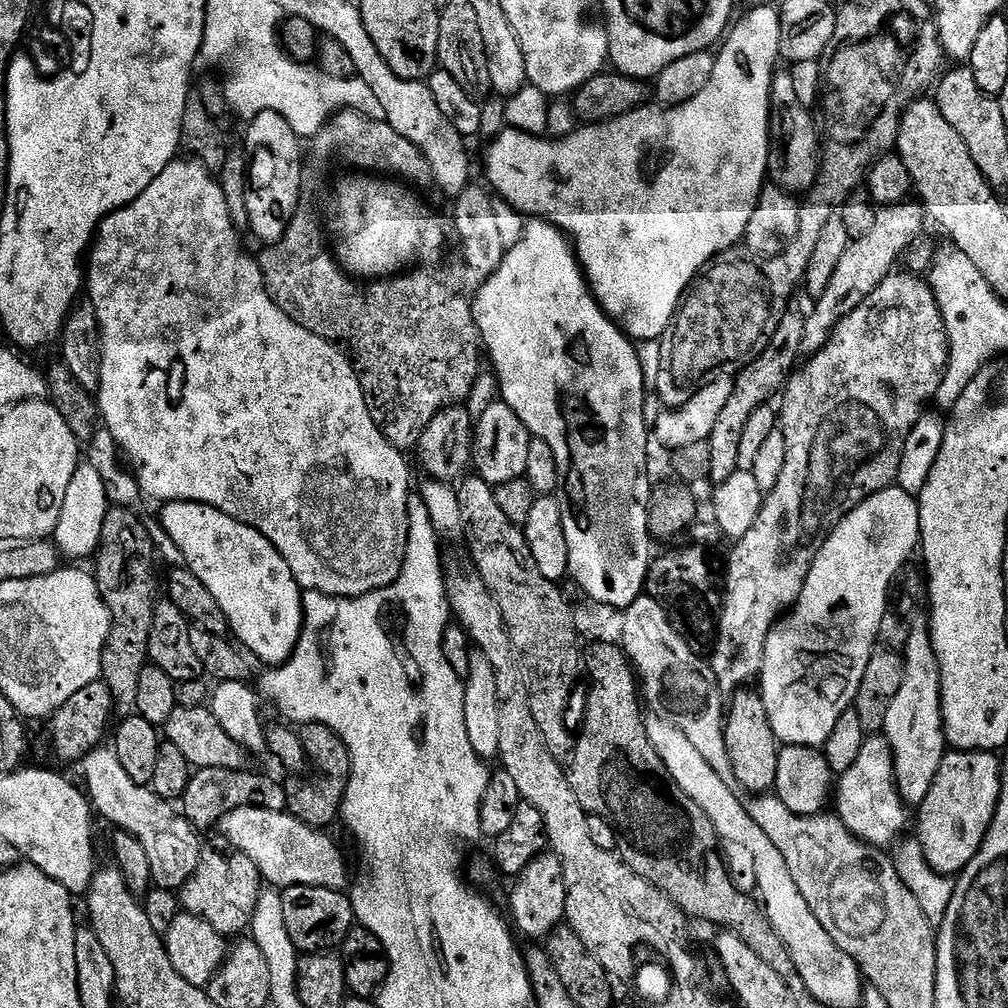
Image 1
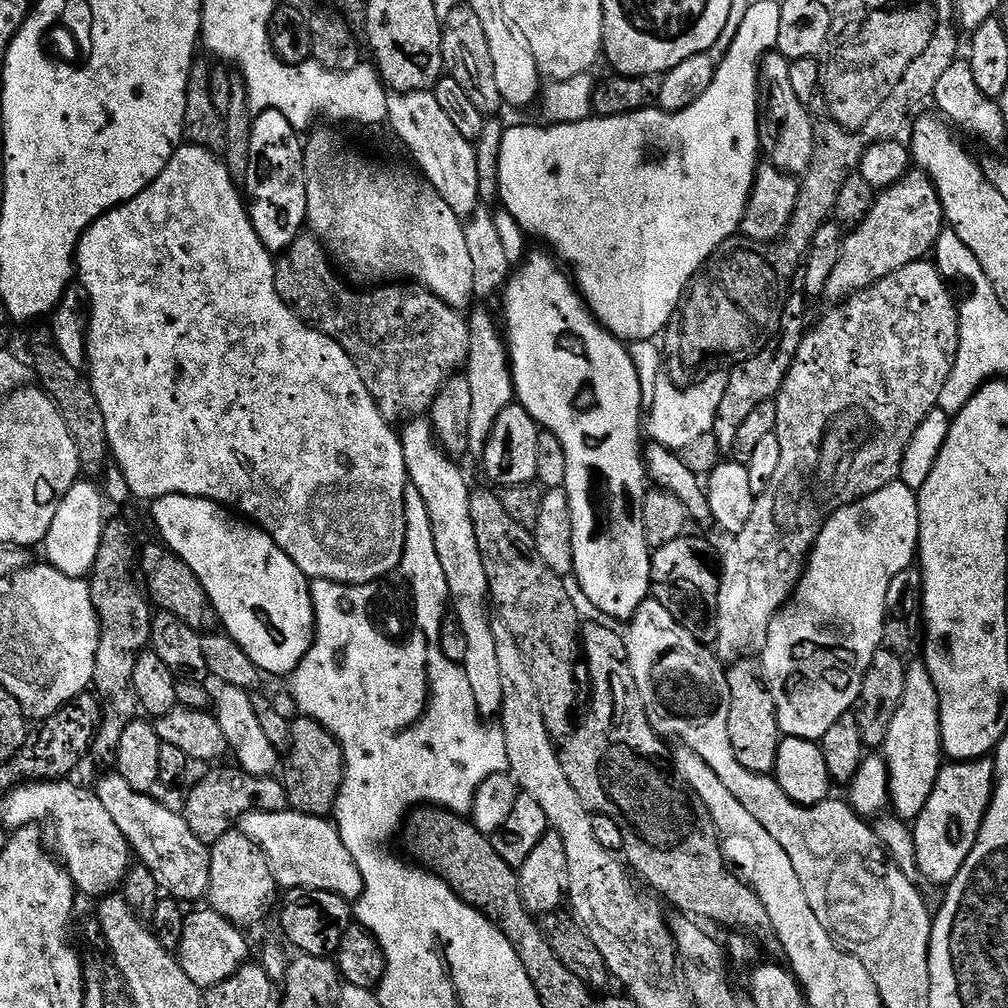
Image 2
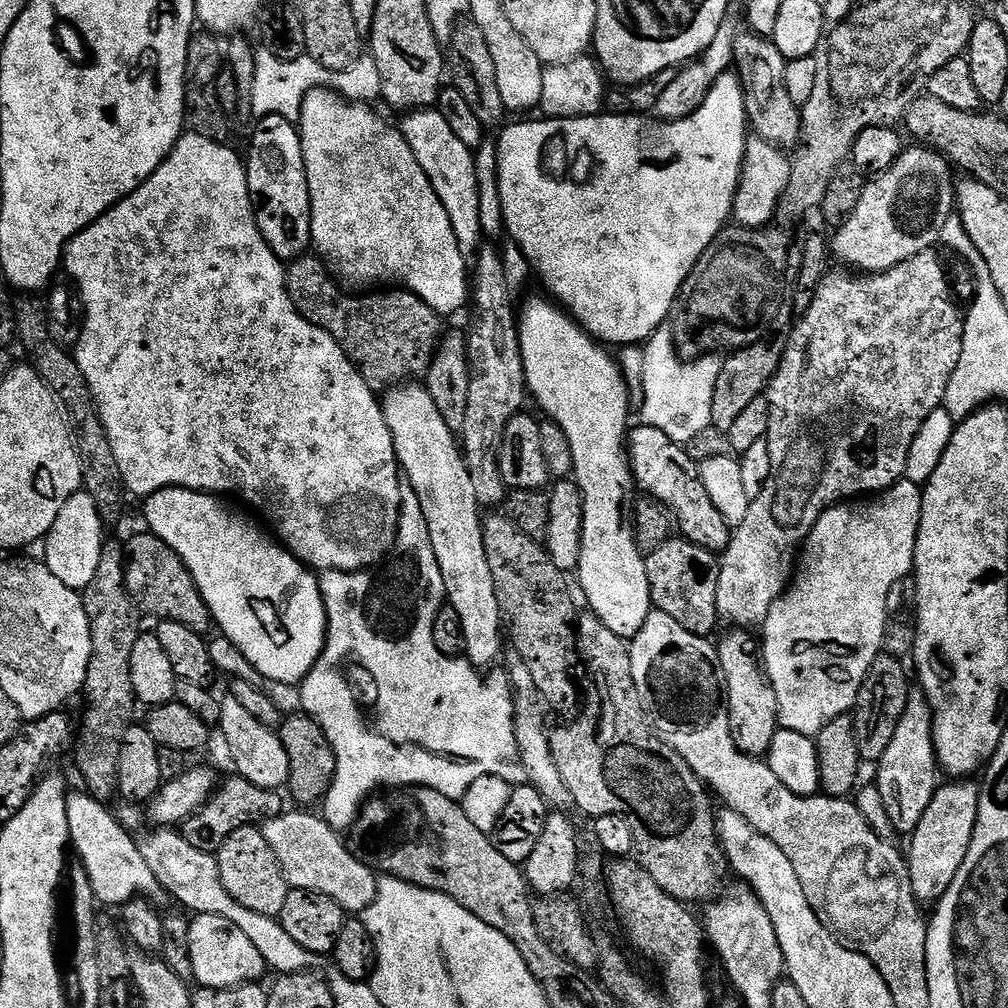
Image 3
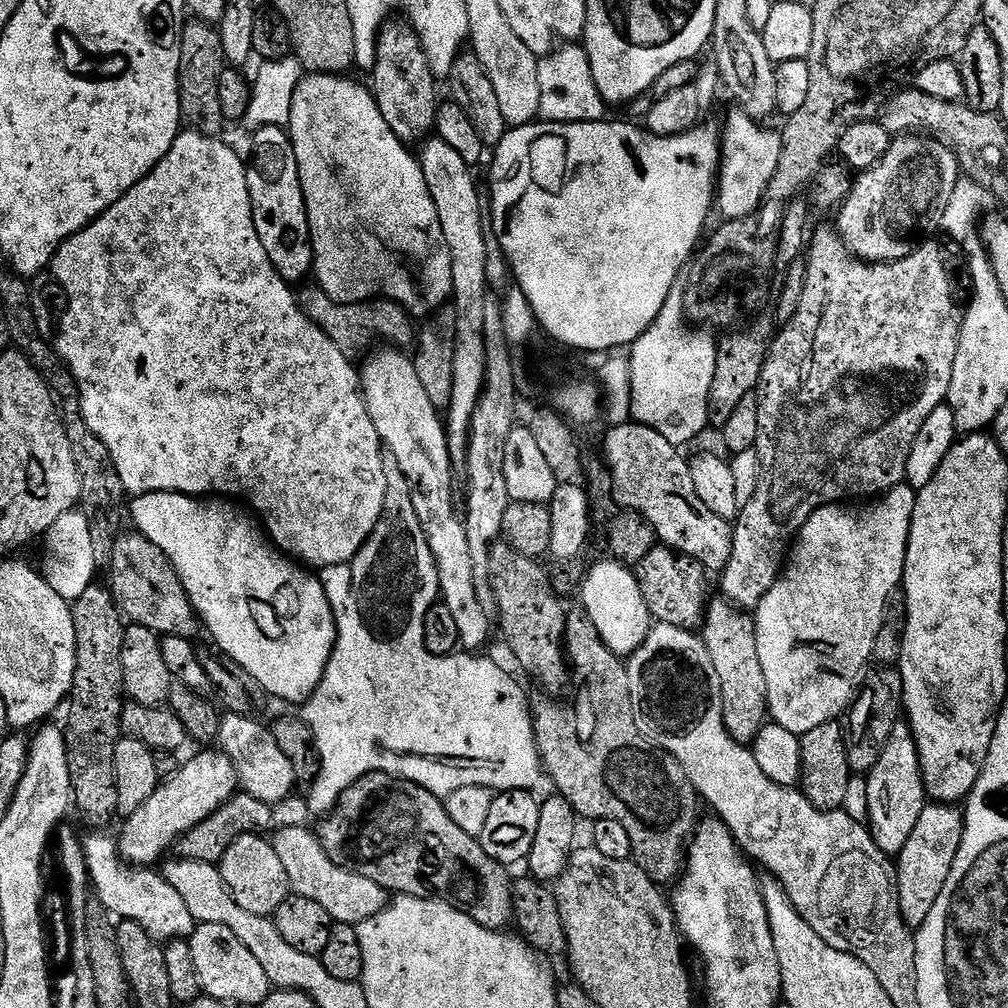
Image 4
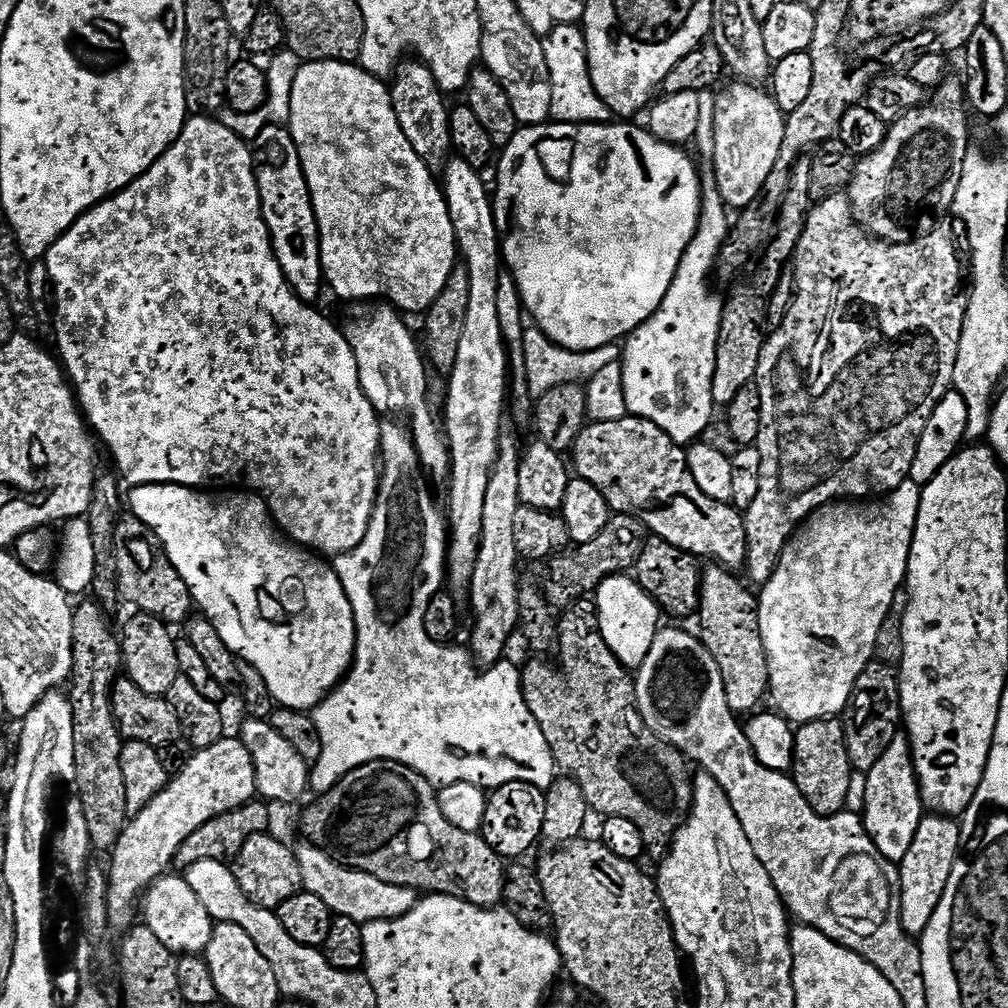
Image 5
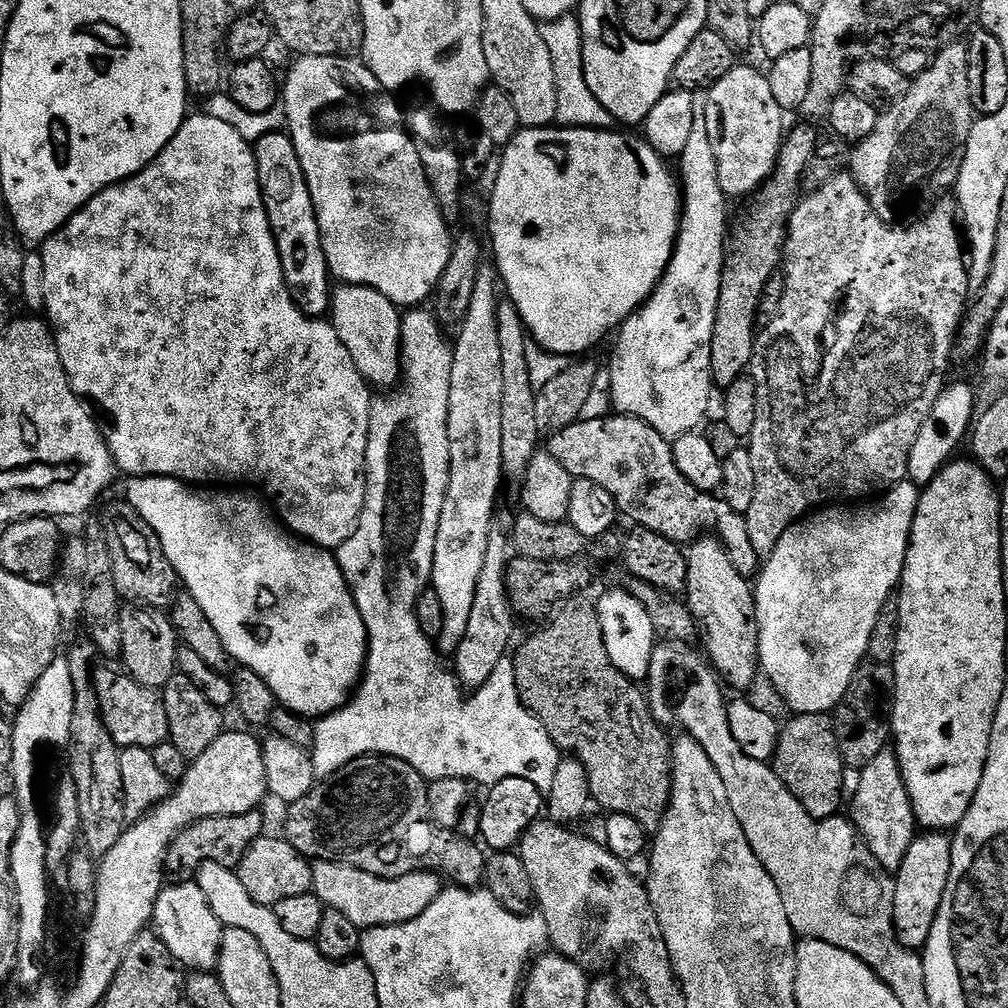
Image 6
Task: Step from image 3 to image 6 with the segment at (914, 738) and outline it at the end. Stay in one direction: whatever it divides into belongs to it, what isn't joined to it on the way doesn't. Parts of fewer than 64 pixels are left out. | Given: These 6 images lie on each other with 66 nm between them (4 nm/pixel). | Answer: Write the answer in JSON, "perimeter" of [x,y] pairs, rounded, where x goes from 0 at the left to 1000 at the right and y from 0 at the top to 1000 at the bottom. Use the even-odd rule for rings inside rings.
{"perimeter":[[[878,744],[856,763],[851,788],[844,791],[845,807],[843,813],[849,818],[850,826],[858,839],[871,851],[876,861],[888,863],[895,859],[899,843],[903,843],[911,825],[909,810],[899,784],[899,776],[893,767],[893,754],[888,745]]]}

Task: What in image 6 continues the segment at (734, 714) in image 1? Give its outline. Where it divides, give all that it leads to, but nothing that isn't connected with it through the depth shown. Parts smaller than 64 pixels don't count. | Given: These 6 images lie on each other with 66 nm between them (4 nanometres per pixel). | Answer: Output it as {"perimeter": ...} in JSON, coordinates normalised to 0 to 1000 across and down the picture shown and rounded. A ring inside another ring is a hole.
{"perimeter":[[[698,530],[682,541],[681,573],[681,598],[690,614],[692,635],[698,638],[697,646],[701,654],[723,684],[744,682],[755,661],[750,589],[743,572],[732,569],[714,535],[706,530]]]}

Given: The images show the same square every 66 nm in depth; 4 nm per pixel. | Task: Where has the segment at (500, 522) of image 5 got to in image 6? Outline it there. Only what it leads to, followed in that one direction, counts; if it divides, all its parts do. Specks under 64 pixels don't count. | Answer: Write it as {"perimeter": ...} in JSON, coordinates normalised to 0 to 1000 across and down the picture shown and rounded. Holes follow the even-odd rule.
{"perimeter":[[[490,522],[483,542],[482,558],[478,560],[477,572],[474,573],[465,620],[462,621],[462,629],[450,648],[450,666],[461,686],[469,687],[481,680],[486,675],[486,670],[494,663],[495,657],[503,652],[502,645],[508,635],[510,617],[512,618],[512,610],[508,606],[501,581],[501,566],[508,555],[510,545],[507,533],[501,525],[498,527],[496,523]]]}

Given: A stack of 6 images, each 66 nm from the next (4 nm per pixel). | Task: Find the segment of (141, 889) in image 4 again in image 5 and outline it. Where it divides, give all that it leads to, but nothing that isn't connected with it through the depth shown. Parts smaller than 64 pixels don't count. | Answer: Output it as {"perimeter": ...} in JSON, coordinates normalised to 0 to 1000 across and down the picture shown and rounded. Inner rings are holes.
{"perimeter":[[[164,867],[147,881],[141,890],[141,913],[153,928],[159,932],[161,938],[176,946],[205,945],[206,936],[210,930],[212,914],[210,908],[200,899],[196,887],[188,883],[182,868]]]}

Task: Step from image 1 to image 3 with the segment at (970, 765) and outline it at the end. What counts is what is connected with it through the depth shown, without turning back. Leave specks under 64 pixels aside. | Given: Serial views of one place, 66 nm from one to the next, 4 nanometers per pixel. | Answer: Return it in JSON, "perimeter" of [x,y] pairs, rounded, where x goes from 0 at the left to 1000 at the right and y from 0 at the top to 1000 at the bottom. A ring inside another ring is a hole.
{"perimeter":[[[940,777],[944,778],[930,781],[923,800],[919,800],[919,808],[915,808],[911,819],[903,826],[905,838],[899,842],[902,875],[910,894],[917,899],[928,898],[938,887],[942,875],[946,875],[946,867],[950,867],[960,846],[970,812],[972,778]]]}

